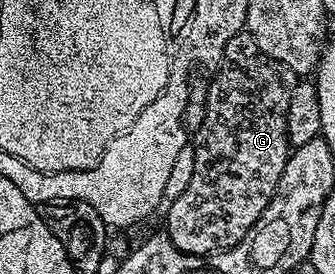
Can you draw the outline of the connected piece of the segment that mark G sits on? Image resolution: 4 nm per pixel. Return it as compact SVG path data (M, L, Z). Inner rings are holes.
M244 32L225 44L223 60L214 74L215 79L207 90L207 115L199 131L193 134L195 159L191 162L191 179L167 210L165 233L171 237L171 243L186 254L215 254L242 242L273 200L293 149L287 132L287 113L297 76L288 66L265 56L251 35Z

